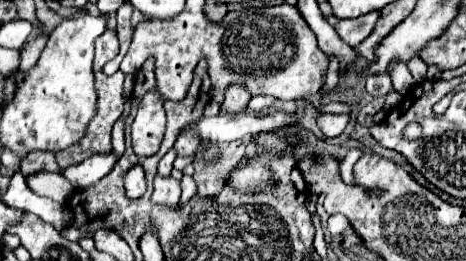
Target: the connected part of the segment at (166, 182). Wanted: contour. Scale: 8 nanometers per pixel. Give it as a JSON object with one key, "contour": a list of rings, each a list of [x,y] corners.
{"contour":[[[154,177],[154,193],[152,193],[152,201],[154,203],[162,203],[162,205],[178,205],[180,201],[180,185],[176,179],[172,177]]]}

